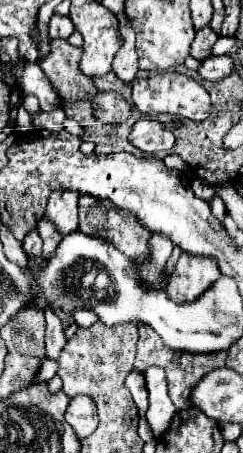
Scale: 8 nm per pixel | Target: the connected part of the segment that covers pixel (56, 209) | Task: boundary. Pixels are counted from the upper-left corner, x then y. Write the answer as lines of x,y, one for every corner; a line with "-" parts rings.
52,191
46,217
52,219
62,235
74,233
78,229
78,193
76,191

